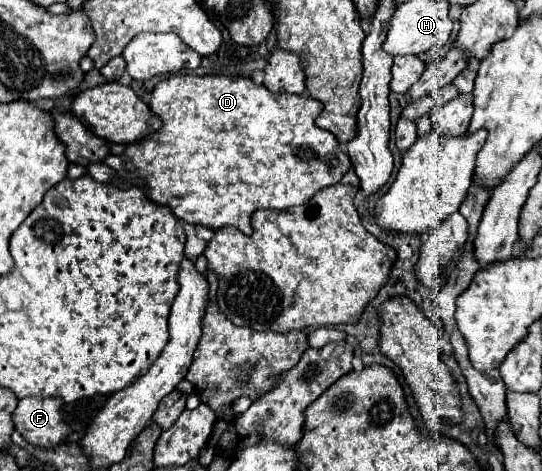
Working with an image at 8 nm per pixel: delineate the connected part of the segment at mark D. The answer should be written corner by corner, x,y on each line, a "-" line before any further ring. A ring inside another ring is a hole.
171,76
169,80
163,80
155,86
149,106
163,120
163,126
155,134
143,138
141,142
129,144
121,156
105,158
105,164
111,166
121,178
137,178
137,176
143,178
147,188
149,188
149,198
157,204
167,204
177,218
181,218
183,222
189,222
189,224
201,224
201,226
207,226
213,230
223,228
223,226
235,226
243,234
249,236
249,234
253,234
251,214
255,210
259,210
259,208
287,210
291,206
301,206
301,204
309,202
319,190
341,182
345,172
351,170
349,156
345,154
345,150
341,148
337,138
329,130
315,126
315,118
321,114
323,104
311,96
305,96
305,94
275,94
269,88
265,88
263,84
255,84
251,78
243,78
243,76
239,76
239,78
229,78
229,76

